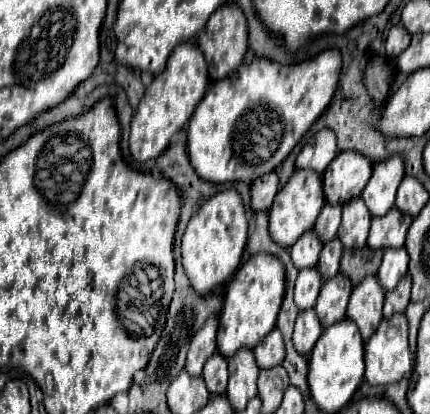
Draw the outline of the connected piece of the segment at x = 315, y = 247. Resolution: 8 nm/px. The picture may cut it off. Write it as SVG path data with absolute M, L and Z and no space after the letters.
M307 230L305 234L299 236L299 240L291 246L289 254L291 254L291 260L293 264L303 270L303 268L313 268L319 260L319 254L321 254L321 248L323 248L323 242L319 240L319 236L315 234L315 230Z

